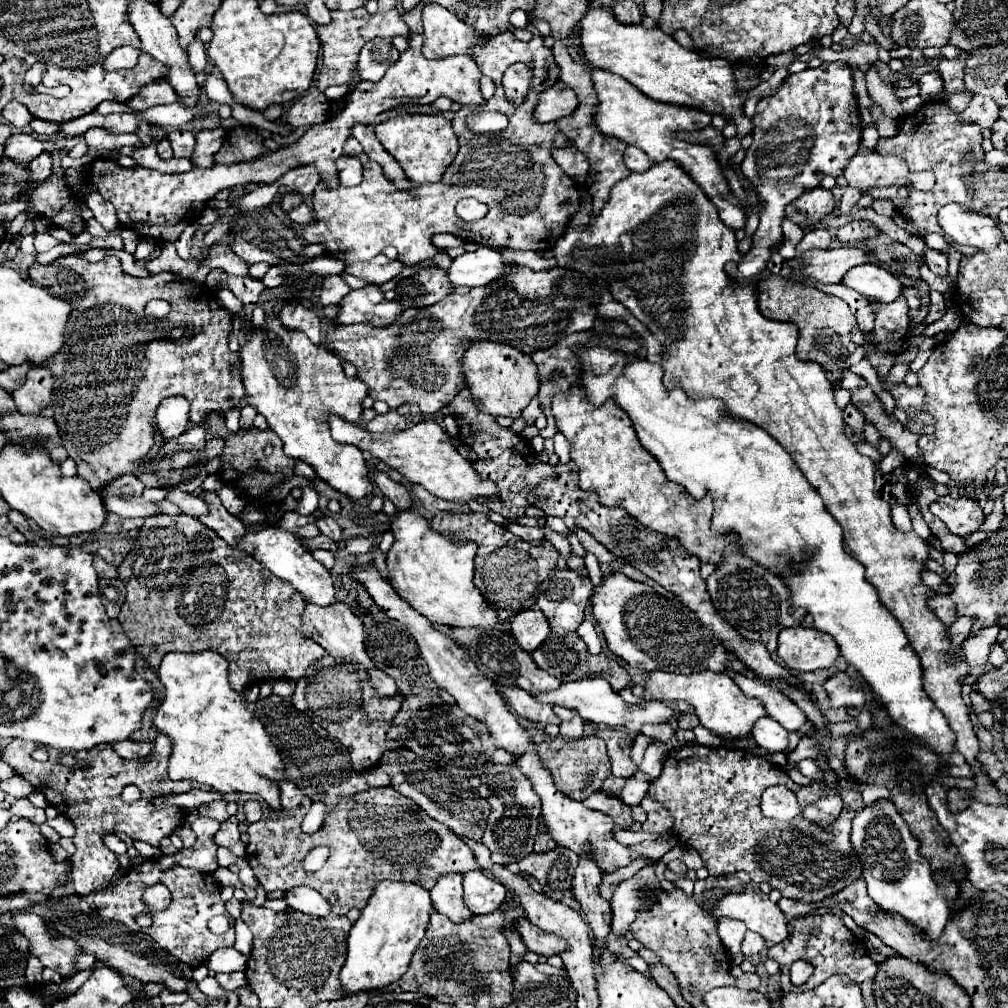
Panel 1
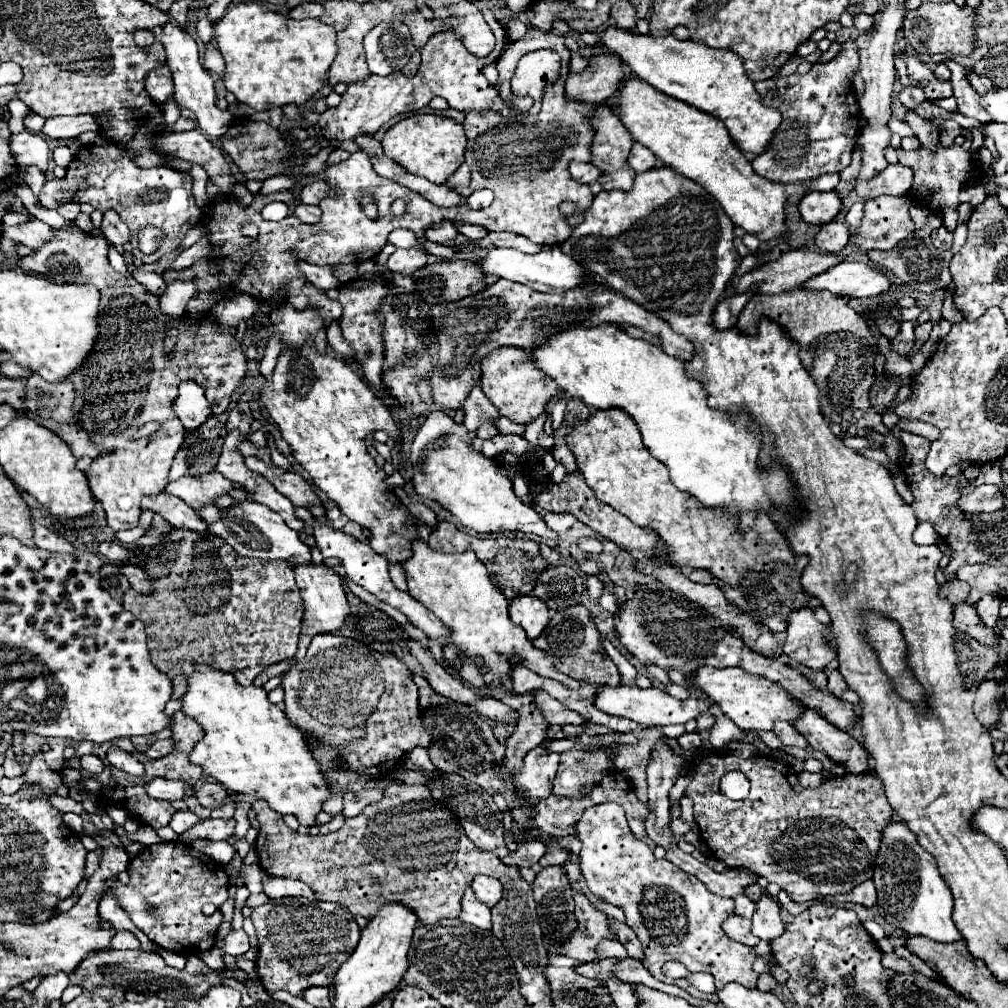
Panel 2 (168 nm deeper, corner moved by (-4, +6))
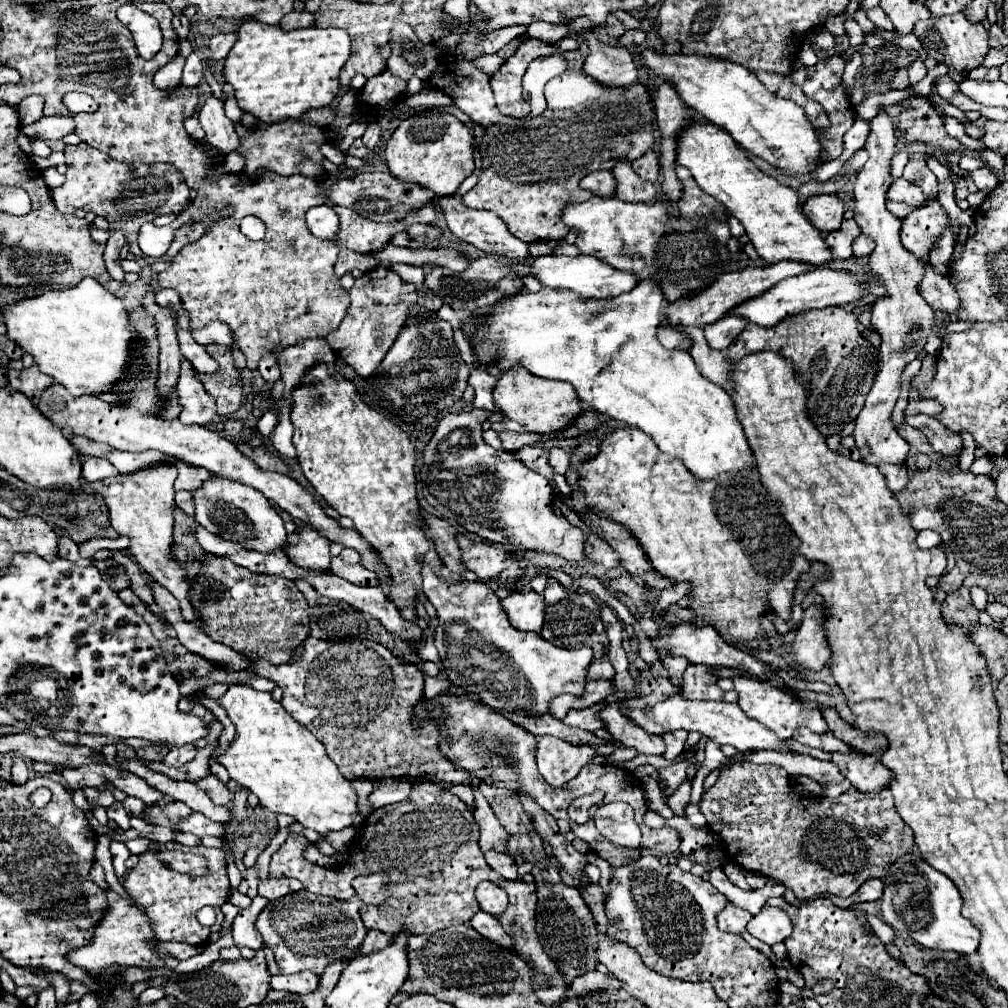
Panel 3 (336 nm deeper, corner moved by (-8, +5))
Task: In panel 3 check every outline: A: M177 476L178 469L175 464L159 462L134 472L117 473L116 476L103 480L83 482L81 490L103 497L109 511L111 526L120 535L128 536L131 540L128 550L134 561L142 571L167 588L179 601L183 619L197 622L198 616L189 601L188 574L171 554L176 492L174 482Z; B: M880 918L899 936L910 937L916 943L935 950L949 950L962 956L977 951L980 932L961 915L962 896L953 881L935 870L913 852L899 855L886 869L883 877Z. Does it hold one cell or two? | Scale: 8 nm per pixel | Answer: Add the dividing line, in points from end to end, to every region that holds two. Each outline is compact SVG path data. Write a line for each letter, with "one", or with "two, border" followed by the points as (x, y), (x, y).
A: one
B: one

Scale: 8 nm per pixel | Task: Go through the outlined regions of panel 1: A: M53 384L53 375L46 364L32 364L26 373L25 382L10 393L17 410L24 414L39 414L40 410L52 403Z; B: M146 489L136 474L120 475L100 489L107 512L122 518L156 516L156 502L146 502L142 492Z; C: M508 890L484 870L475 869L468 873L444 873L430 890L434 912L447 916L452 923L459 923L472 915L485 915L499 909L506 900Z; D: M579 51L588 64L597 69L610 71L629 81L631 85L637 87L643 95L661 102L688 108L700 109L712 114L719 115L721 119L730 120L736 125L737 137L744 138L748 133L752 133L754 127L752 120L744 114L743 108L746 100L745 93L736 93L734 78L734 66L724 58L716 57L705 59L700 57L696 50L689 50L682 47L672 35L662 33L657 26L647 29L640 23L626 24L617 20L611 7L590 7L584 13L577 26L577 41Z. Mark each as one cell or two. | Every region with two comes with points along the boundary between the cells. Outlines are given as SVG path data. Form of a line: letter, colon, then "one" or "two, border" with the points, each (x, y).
A: one
B: one
C: two, border (463, 874), (461, 877), (462, 901), (474, 913)
D: one

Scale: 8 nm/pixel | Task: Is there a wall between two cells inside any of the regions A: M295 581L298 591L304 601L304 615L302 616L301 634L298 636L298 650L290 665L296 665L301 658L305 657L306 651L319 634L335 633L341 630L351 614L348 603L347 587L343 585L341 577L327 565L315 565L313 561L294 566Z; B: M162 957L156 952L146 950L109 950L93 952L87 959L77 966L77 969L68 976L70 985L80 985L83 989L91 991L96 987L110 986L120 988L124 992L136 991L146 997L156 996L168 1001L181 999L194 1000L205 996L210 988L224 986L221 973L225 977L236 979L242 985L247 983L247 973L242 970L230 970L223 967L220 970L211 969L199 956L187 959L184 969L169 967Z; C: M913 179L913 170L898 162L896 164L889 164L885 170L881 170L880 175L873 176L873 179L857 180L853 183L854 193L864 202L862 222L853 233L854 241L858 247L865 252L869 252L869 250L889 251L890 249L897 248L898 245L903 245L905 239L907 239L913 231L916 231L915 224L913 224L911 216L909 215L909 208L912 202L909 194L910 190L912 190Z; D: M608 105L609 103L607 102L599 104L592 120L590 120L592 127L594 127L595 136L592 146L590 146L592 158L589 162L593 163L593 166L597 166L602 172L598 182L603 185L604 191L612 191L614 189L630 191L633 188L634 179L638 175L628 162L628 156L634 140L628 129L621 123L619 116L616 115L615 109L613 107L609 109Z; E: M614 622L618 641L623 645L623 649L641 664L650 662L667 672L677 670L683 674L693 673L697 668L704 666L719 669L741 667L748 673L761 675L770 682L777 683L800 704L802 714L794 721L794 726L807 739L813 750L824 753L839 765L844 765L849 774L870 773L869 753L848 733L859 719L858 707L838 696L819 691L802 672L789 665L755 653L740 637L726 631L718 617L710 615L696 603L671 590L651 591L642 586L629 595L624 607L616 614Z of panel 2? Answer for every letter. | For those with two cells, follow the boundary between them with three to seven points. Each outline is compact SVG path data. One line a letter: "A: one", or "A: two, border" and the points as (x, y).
A: one
B: one
C: two, border (908, 195), (906, 193), (901, 195), (879, 195), (863, 201)
D: one
E: two, border (801, 708), (806, 707), (814, 710), (832, 724), (847, 732)

